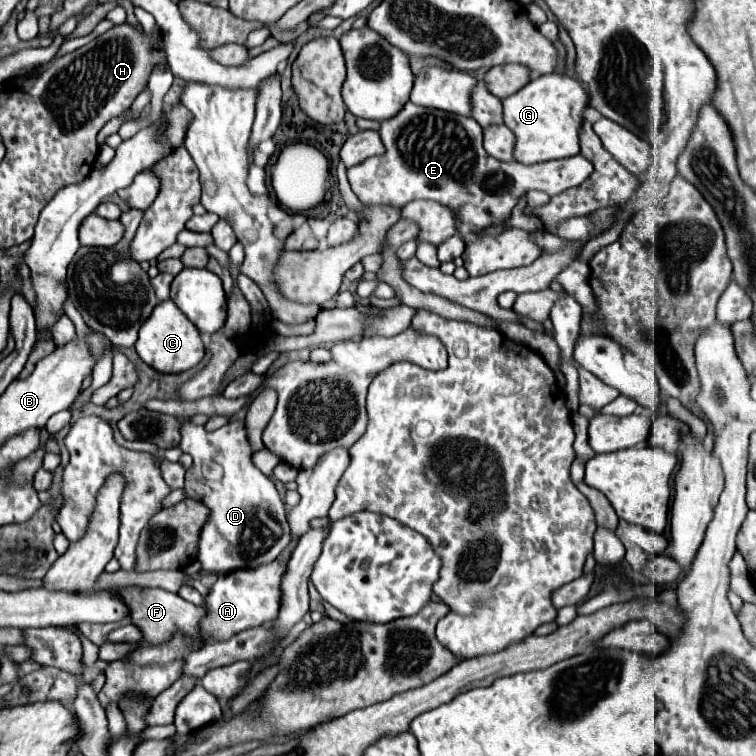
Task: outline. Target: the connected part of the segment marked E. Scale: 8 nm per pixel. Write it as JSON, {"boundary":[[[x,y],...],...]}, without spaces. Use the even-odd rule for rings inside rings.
{"boundary":[[[407,102],[405,108],[397,112],[397,116],[385,120],[379,134],[385,144],[385,154],[369,158],[347,170],[347,178],[355,196],[363,204],[391,204],[395,208],[403,208],[411,200],[435,200],[455,210],[457,232],[461,238],[509,216],[521,194],[529,190],[541,190],[549,196],[557,196],[567,188],[583,184],[593,172],[593,164],[581,154],[531,166],[519,162],[501,162],[485,152],[481,126],[471,116],[457,116],[451,112],[441,112],[437,108],[417,106],[413,102]]]}

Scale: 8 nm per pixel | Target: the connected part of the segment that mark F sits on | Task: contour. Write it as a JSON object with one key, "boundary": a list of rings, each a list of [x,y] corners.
{"boundary":[[[119,588],[119,594],[131,606],[131,622],[143,632],[145,640],[151,644],[165,644],[173,632],[185,632],[185,636],[197,636],[197,624],[205,616],[205,606],[195,606],[183,600],[179,594],[161,588]]]}

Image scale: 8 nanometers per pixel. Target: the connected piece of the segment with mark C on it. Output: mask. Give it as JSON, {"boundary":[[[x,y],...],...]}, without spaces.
{"boundary":[[[171,300],[159,302],[155,306],[149,320],[145,320],[145,324],[141,326],[139,338],[135,342],[135,350],[145,364],[149,364],[155,370],[165,372],[165,374],[177,374],[177,372],[189,370],[189,368],[197,366],[205,356],[205,348],[203,348],[199,330],[195,328],[193,322],[187,320],[187,316]]]}

